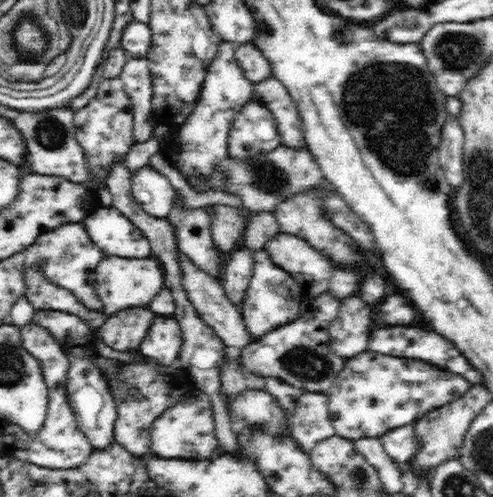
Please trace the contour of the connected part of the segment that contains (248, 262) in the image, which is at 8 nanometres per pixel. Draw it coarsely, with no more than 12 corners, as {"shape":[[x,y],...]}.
{"shape":[[234,249],[222,274],[226,296],[242,305],[254,268],[254,250]]}

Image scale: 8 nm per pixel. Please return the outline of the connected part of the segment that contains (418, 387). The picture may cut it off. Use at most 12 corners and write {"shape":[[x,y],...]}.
{"shape":[[366,350],[326,394],[354,442],[413,425],[472,383]]}

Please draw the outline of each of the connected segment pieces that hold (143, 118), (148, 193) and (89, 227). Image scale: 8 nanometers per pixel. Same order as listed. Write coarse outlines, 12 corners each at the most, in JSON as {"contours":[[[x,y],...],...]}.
{"contours":[[[129,57],[119,77],[132,105],[132,138],[153,137],[148,59]],[[150,166],[131,176],[135,201],[150,216],[167,218],[176,191]],[[116,207],[82,220],[103,254],[150,257],[148,239]]]}

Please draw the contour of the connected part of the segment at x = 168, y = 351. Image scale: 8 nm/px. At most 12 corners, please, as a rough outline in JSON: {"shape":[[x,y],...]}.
{"shape":[[157,316],[138,349],[170,366],[182,331],[173,316]]}

